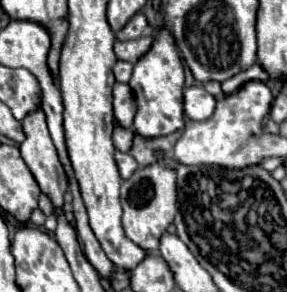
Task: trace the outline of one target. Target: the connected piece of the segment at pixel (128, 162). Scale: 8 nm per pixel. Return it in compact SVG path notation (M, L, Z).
M116 150L114 158L116 158L116 164L118 164L118 170L120 170L122 178L128 178L128 176L132 176L138 170L138 162L130 154L124 154L124 152Z

